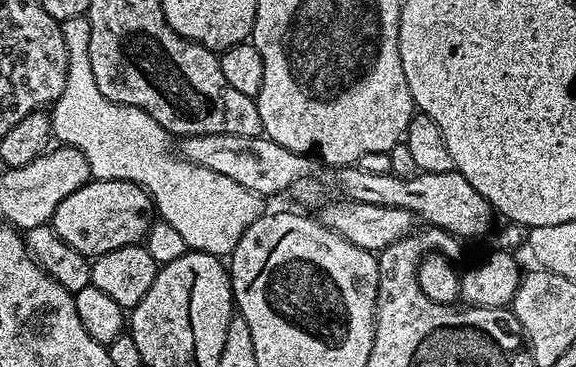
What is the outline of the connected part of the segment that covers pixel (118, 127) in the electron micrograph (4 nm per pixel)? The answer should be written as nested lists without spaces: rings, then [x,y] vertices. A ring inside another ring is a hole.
[[[88,17],[67,20],[61,23],[63,40],[67,44],[67,80],[63,84],[63,92],[51,107],[54,139],[62,146],[70,146],[83,156],[89,165],[90,175],[97,180],[127,180],[143,187],[153,201],[154,211],[160,221],[171,224],[179,236],[183,236],[183,244],[190,251],[198,254],[232,255],[235,244],[267,212],[266,199],[260,194],[243,188],[243,184],[235,184],[228,176],[219,172],[211,172],[211,168],[199,168],[191,164],[180,153],[169,147],[171,135],[164,130],[147,112],[134,106],[124,106],[118,102],[107,100],[103,92],[99,92],[99,84],[95,84],[95,72],[91,72],[91,28]]]

